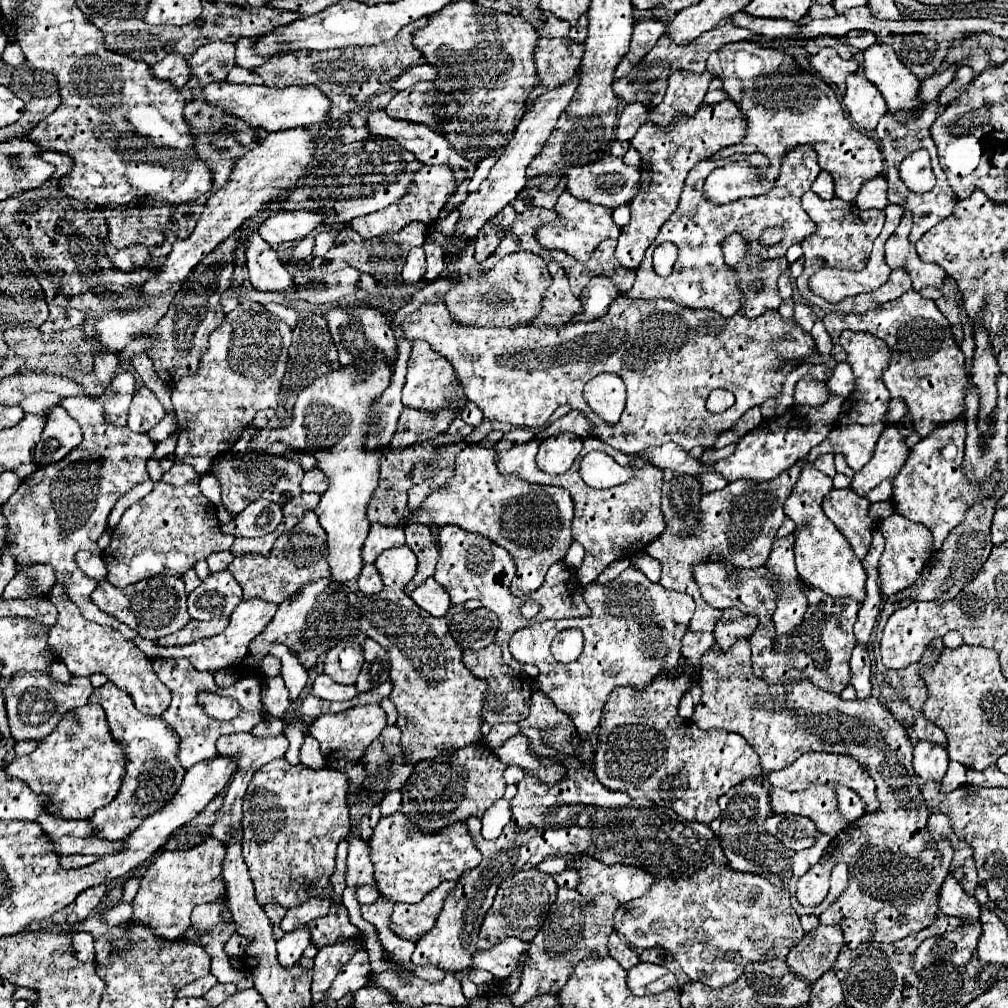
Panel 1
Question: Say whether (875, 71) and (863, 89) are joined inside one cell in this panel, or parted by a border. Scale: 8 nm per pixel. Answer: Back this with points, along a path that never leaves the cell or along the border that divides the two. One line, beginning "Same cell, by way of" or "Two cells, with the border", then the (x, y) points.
Two cells, with the border (863, 70), (866, 79), (874, 83), (878, 91), (884, 96), (888, 112)

